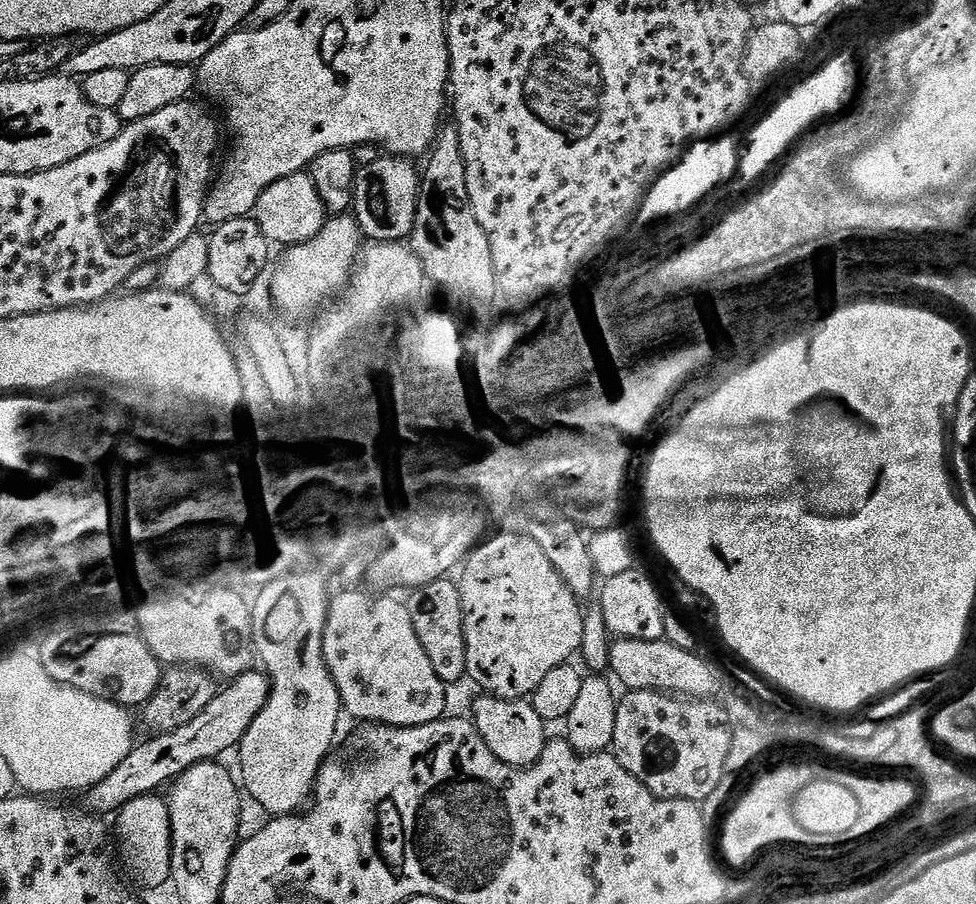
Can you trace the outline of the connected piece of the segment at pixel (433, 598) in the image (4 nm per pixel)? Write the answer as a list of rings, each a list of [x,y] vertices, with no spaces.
[[[443,578],[411,589],[407,597],[410,622],[414,622],[414,634],[418,634],[418,642],[422,642],[422,650],[426,650],[426,658],[430,658],[430,666],[434,666],[434,674],[445,686],[453,686],[465,679],[466,638],[464,637],[464,615],[462,614],[462,598],[457,581]]]

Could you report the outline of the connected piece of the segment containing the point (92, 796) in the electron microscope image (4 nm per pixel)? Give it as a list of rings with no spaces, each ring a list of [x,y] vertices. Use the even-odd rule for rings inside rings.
[[[249,670],[241,676],[235,677],[231,682],[217,691],[216,697],[186,726],[178,726],[178,730],[170,730],[153,735],[153,740],[144,740],[137,743],[122,758],[122,762],[113,772],[106,774],[102,782],[87,789],[87,811],[93,814],[115,813],[124,804],[144,796],[148,793],[159,793],[160,787],[176,779],[190,766],[215,761],[223,752],[228,752],[239,745],[245,732],[254,722],[254,718],[262,712],[267,704],[268,695],[271,694],[270,680],[263,671]]]

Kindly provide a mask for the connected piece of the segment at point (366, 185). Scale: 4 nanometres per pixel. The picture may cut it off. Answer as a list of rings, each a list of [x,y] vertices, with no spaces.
[[[384,154],[376,162],[357,167],[350,212],[356,217],[356,225],[361,233],[369,241],[404,242],[411,237],[421,178],[418,168],[412,164],[415,163],[411,159]]]

